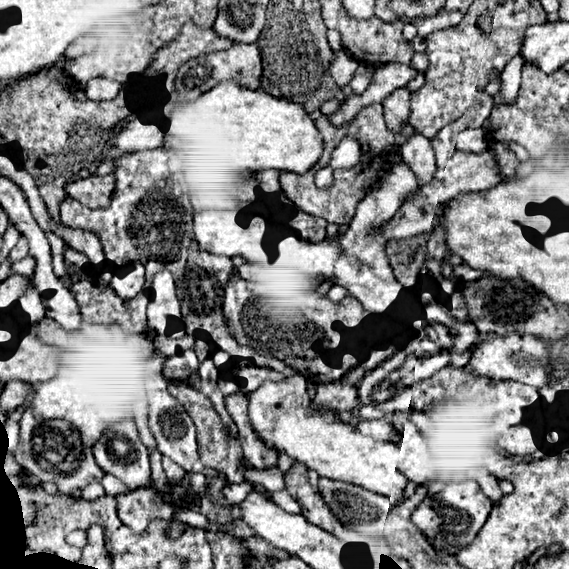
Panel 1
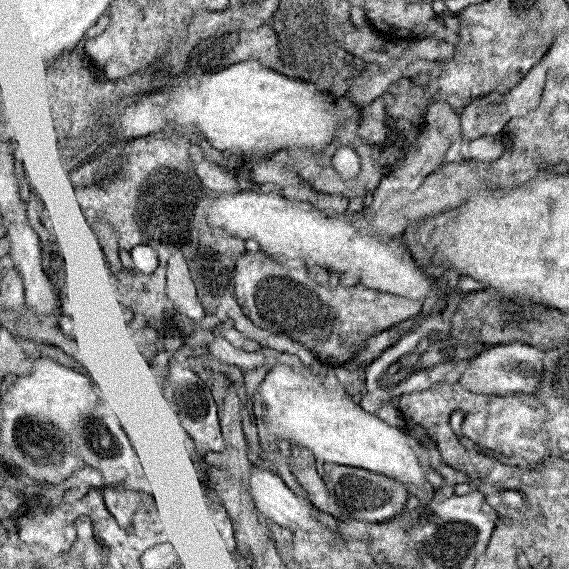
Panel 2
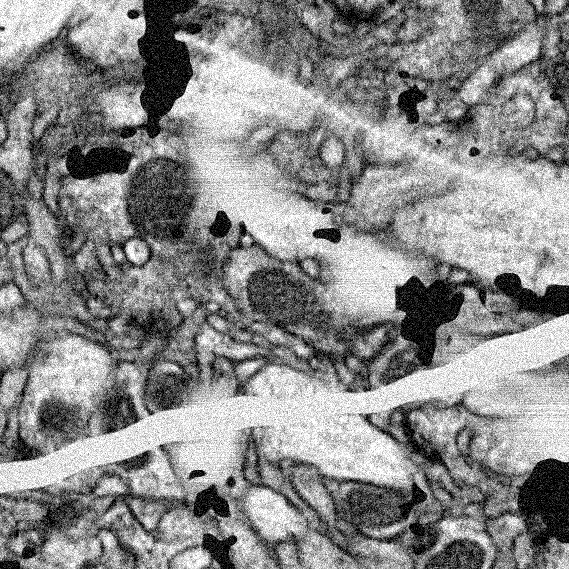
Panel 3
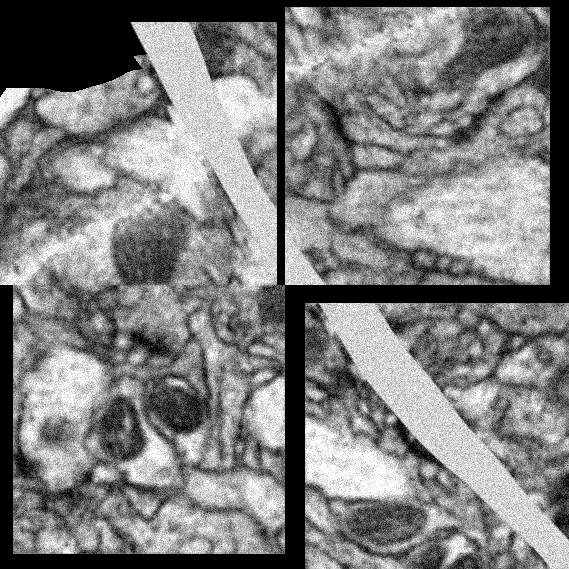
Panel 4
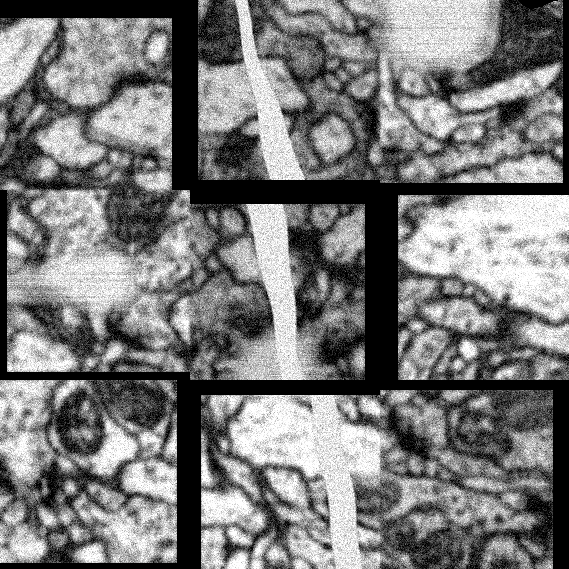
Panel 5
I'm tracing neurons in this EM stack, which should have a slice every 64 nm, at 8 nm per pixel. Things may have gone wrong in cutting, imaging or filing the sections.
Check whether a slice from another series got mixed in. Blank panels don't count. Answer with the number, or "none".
none

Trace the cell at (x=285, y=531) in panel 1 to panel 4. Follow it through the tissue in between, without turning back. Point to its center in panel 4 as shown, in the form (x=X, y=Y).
(x=255, y=494)

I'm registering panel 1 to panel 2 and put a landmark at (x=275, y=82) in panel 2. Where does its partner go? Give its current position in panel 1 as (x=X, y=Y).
(x=261, y=100)

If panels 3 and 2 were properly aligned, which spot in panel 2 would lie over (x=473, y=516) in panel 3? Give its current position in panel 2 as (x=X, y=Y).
(x=468, y=495)

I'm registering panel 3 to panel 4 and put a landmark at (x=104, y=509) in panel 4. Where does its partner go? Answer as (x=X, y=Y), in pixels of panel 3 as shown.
(x=108, y=521)

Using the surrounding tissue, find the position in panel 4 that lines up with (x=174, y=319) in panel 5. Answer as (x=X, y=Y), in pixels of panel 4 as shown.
(x=194, y=325)

